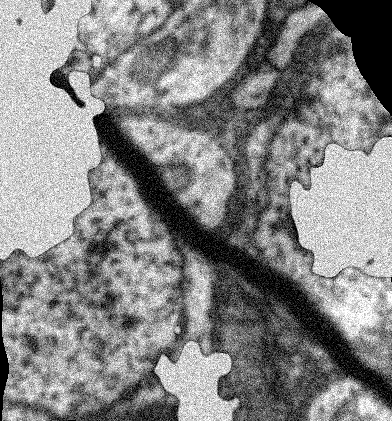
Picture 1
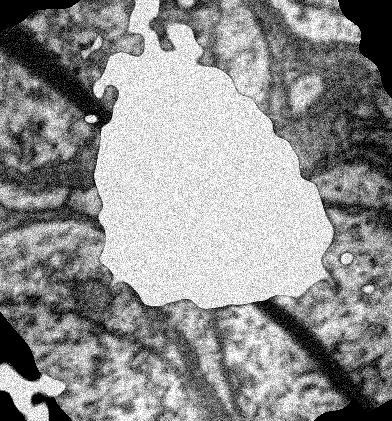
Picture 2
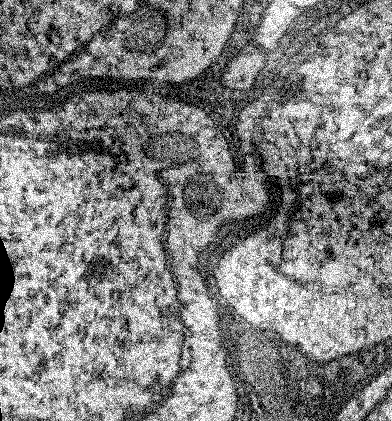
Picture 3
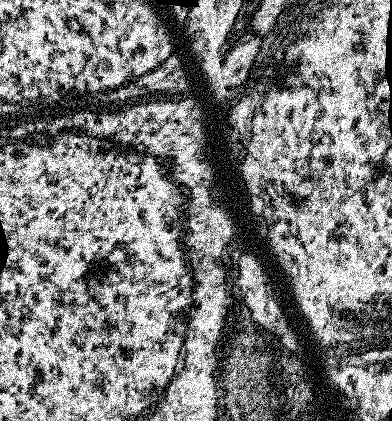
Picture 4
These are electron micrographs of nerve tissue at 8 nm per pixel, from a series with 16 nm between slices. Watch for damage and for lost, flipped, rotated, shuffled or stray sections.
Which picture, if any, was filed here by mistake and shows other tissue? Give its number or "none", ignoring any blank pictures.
none

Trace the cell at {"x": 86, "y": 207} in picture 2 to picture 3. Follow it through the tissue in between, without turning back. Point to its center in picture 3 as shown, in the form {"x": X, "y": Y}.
{"x": 237, "y": 77}

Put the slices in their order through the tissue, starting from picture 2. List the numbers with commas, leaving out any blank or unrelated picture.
2, 1, 4, 3

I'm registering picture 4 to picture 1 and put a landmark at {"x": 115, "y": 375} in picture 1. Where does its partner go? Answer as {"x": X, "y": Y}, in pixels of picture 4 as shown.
{"x": 115, "y": 406}

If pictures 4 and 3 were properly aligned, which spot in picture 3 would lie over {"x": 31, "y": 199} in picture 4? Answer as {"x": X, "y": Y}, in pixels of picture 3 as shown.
{"x": 26, "y": 208}

